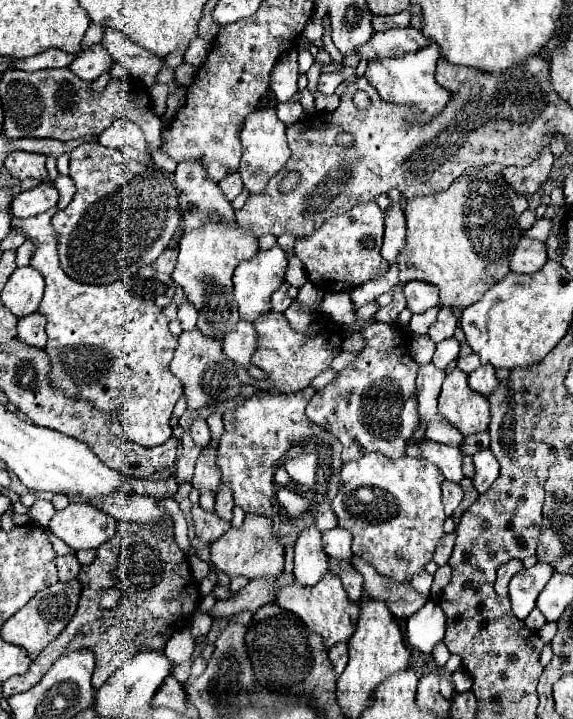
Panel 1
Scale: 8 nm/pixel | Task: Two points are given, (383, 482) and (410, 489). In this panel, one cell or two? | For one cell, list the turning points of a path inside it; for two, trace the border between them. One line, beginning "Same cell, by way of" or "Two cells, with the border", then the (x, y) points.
Same cell, by way of (396, 485)

